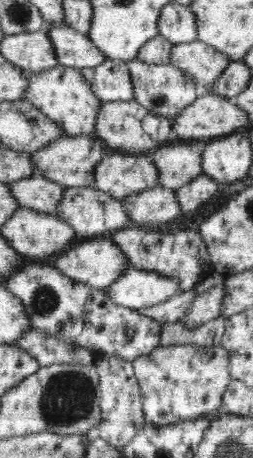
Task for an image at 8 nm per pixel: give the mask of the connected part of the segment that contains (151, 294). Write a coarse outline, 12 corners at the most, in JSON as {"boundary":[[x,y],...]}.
{"boundary":[[134,270],[105,291],[114,304],[138,310],[179,293],[177,279]]}

